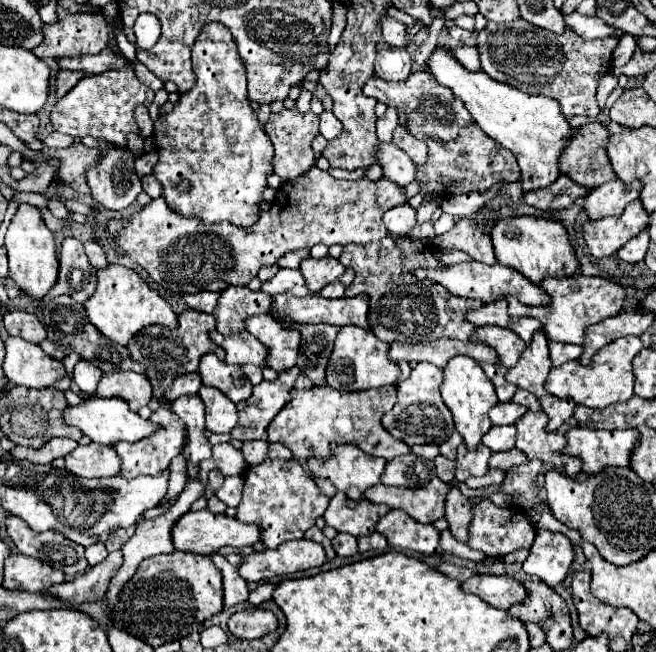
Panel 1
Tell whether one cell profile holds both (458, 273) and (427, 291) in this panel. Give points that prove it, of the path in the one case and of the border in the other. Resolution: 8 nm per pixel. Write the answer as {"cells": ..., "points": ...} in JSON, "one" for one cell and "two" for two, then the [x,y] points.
{"cells":"two","points":[[441,266],[433,269],[416,269],[412,273],[419,280],[427,279],[441,284],[451,294],[477,299],[483,303]]}

